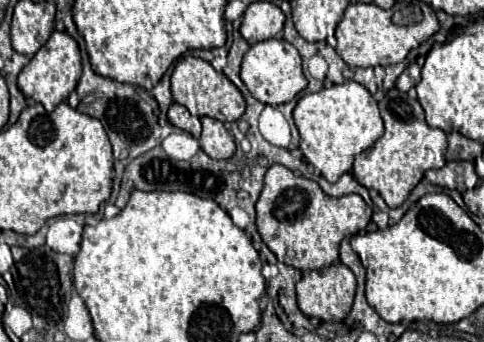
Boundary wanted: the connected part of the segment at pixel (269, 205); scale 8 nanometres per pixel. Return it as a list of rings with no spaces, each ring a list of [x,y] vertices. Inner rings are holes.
[[[271,165],[267,169],[263,191],[255,203],[255,211],[257,211],[255,225],[257,225],[257,231],[259,231],[261,239],[265,241],[265,245],[275,253],[275,257],[281,263],[295,267],[303,273],[333,265],[339,257],[341,239],[347,235],[359,233],[371,221],[371,207],[361,199],[361,195],[343,195],[339,199],[329,197],[321,191],[321,187],[313,179],[305,179],[283,165]]]

